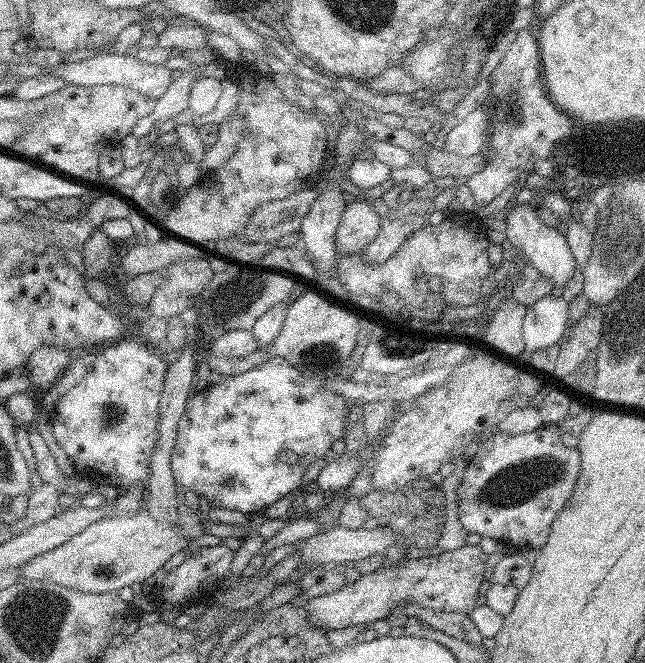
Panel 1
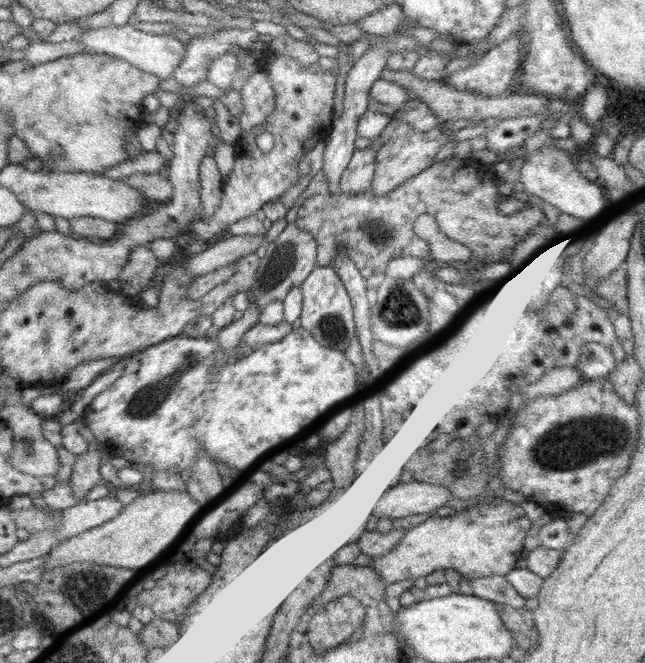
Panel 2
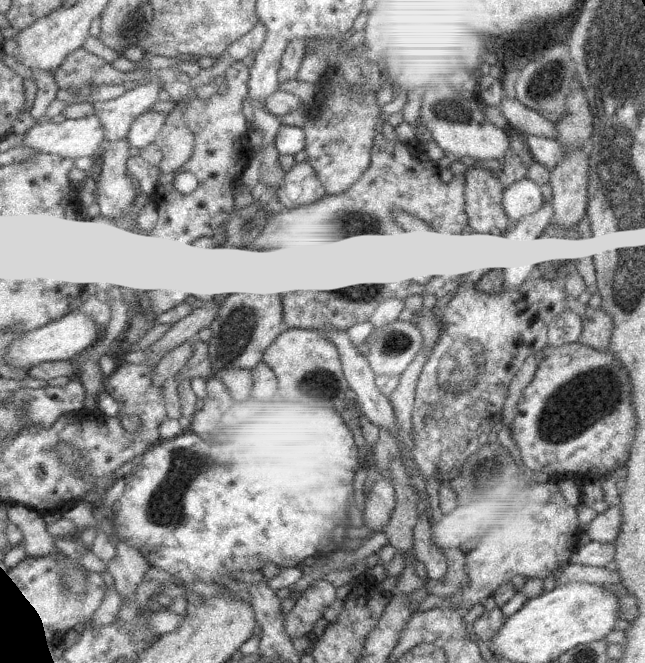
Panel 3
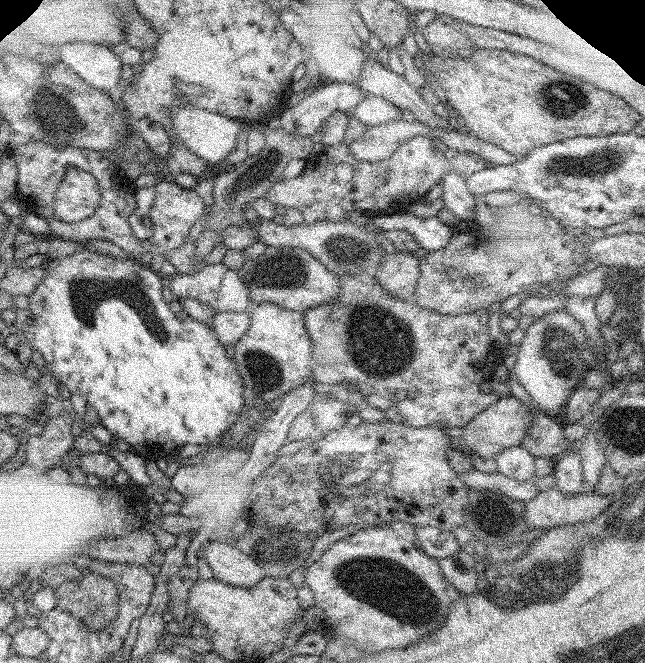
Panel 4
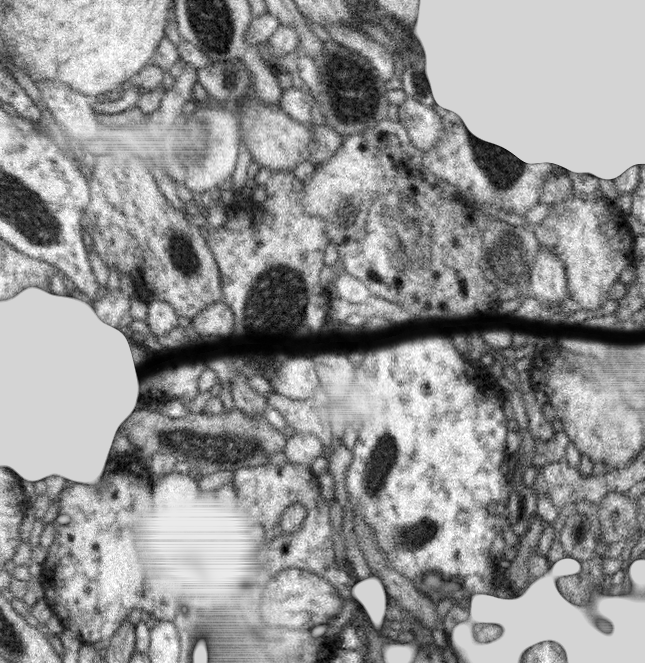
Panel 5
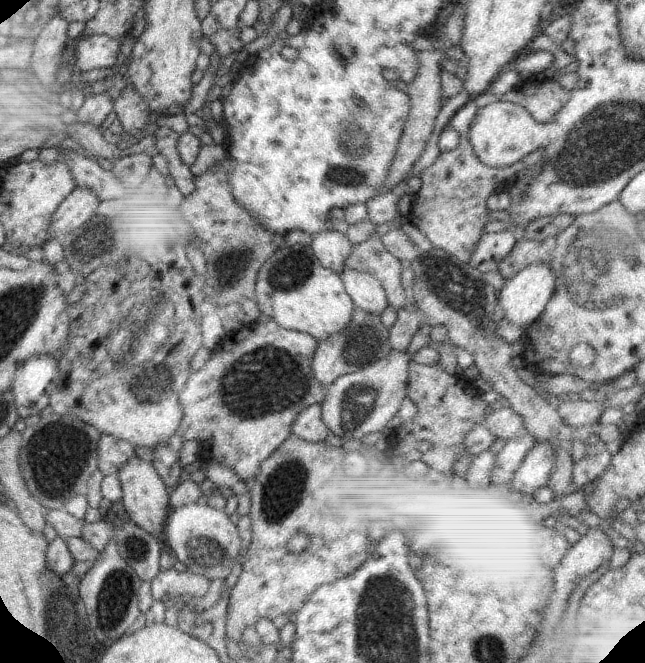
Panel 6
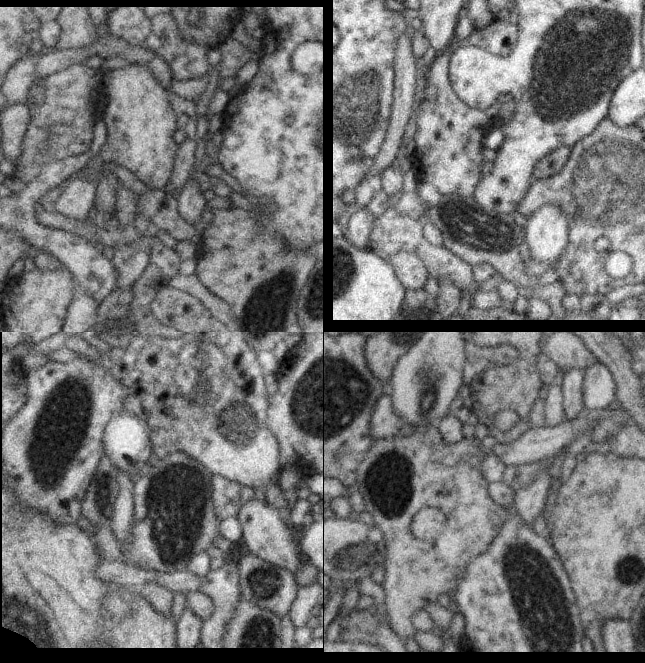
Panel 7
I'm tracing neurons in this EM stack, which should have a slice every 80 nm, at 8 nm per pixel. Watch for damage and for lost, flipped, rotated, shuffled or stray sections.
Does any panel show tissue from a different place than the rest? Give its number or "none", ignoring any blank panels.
none

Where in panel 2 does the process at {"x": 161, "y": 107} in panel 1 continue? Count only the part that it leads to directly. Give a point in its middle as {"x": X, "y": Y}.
{"x": 202, "y": 51}

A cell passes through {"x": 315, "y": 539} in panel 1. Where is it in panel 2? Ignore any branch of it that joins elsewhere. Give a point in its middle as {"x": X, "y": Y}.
{"x": 415, "y": 496}

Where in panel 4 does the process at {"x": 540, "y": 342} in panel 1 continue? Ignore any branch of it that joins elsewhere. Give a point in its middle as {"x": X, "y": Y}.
{"x": 518, "y": 464}

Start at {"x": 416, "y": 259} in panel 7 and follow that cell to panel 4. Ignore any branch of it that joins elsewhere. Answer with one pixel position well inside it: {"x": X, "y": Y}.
{"x": 233, "y": 295}

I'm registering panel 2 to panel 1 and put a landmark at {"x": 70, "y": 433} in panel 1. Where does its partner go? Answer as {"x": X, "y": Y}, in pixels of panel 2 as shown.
{"x": 104, "y": 421}

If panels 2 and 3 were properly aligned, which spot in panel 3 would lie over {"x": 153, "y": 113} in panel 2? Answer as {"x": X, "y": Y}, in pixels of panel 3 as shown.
{"x": 81, "y": 191}

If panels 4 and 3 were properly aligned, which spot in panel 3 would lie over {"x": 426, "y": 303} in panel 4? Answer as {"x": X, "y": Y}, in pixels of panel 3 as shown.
{"x": 342, "y": 180}

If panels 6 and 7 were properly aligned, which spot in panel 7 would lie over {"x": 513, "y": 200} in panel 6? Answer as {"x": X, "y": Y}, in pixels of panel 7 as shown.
{"x": 508, "y": 140}

